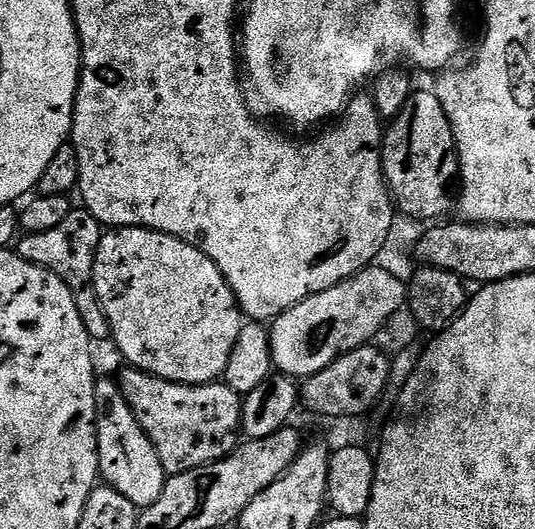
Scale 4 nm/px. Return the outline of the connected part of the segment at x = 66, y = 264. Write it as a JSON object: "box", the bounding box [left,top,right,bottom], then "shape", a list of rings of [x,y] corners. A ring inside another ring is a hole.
{"box":[16,207,104,290],"shape":[[[74,207],[71,208],[68,219],[64,219],[64,223],[59,223],[57,227],[52,227],[52,231],[26,233],[17,242],[16,252],[28,263],[44,271],[52,271],[52,275],[56,275],[56,279],[63,281],[69,289],[89,290],[94,279],[94,256],[102,242],[103,232],[104,226],[101,221],[84,207]]]}

